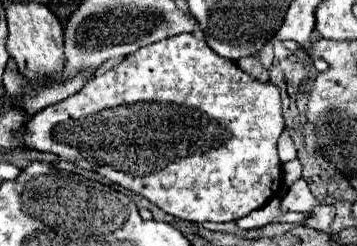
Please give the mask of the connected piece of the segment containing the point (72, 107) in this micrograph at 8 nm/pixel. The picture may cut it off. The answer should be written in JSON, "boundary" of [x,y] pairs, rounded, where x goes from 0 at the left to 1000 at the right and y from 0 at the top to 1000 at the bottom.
{"boundary":[[[496,138],[485,154],[389,195],[378,220],[361,220],[356,236],[345,236],[317,285],[261,309],[232,350],[232,366],[221,382],[204,382],[165,423],[109,447],[64,512],[64,537],[53,537],[53,569],[64,569],[64,585],[76,602],[92,602],[109,618],[148,618],[148,626],[171,634],[176,650],[216,667],[221,683],[261,691],[261,699],[283,707],[283,715],[305,724],[317,748],[339,748],[345,764],[406,797],[417,821],[429,821],[434,837],[445,837],[451,854],[462,854],[468,870],[479,870],[490,886],[563,911],[563,902],[669,894],[669,886],[692,878],[697,862],[742,837],[742,821],[754,821],[765,797],[782,789],[793,732],[787,732],[787,650],[776,634],[776,569],[782,569],[793,520],[798,520],[798,496],[787,472],[787,398],[782,398],[776,350],[765,350],[754,333],[748,341],[725,333],[709,309],[686,301],[653,244],[636,244],[636,236],[619,236],[613,220],[602,220],[563,146],[552,154],[541,138]]]}

